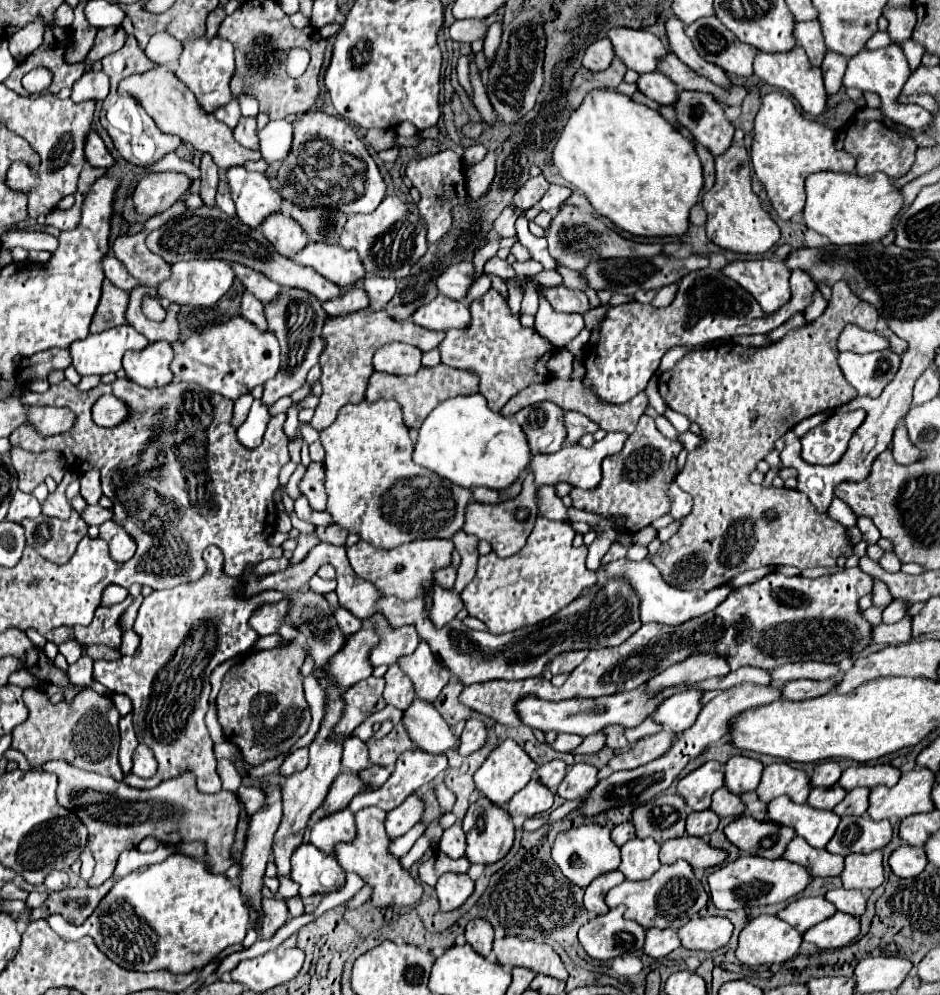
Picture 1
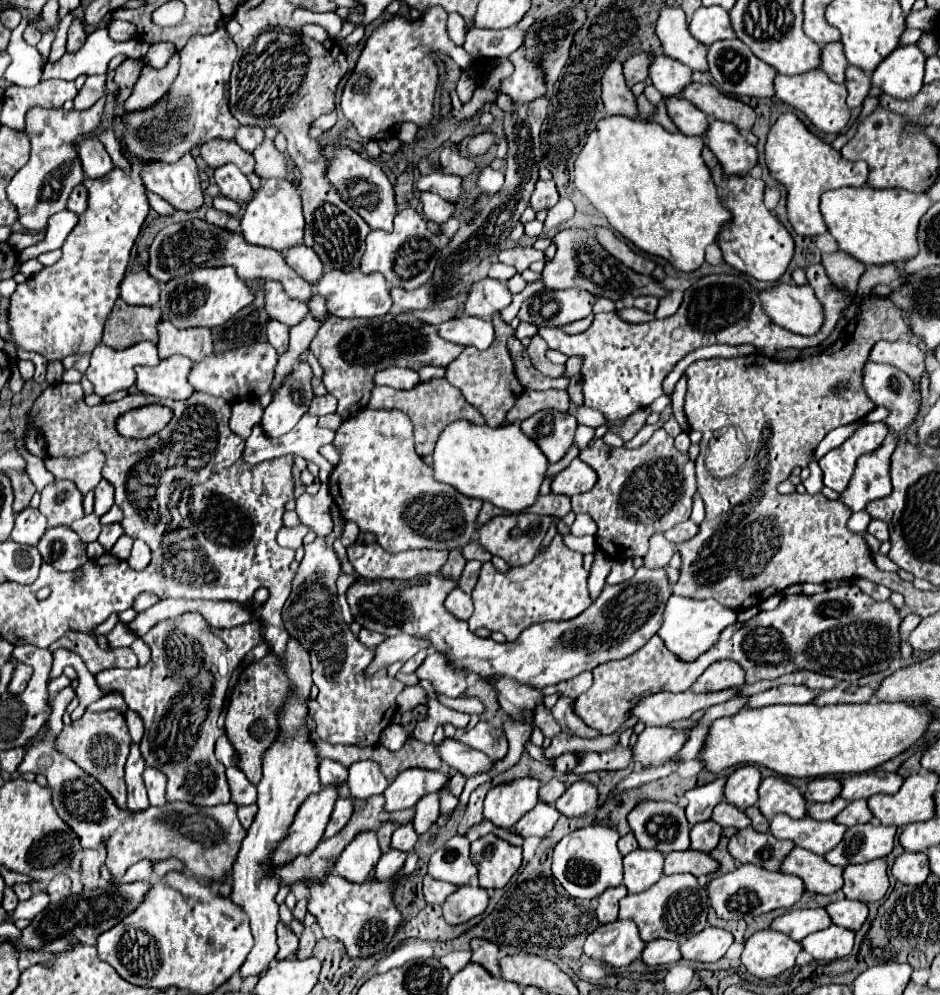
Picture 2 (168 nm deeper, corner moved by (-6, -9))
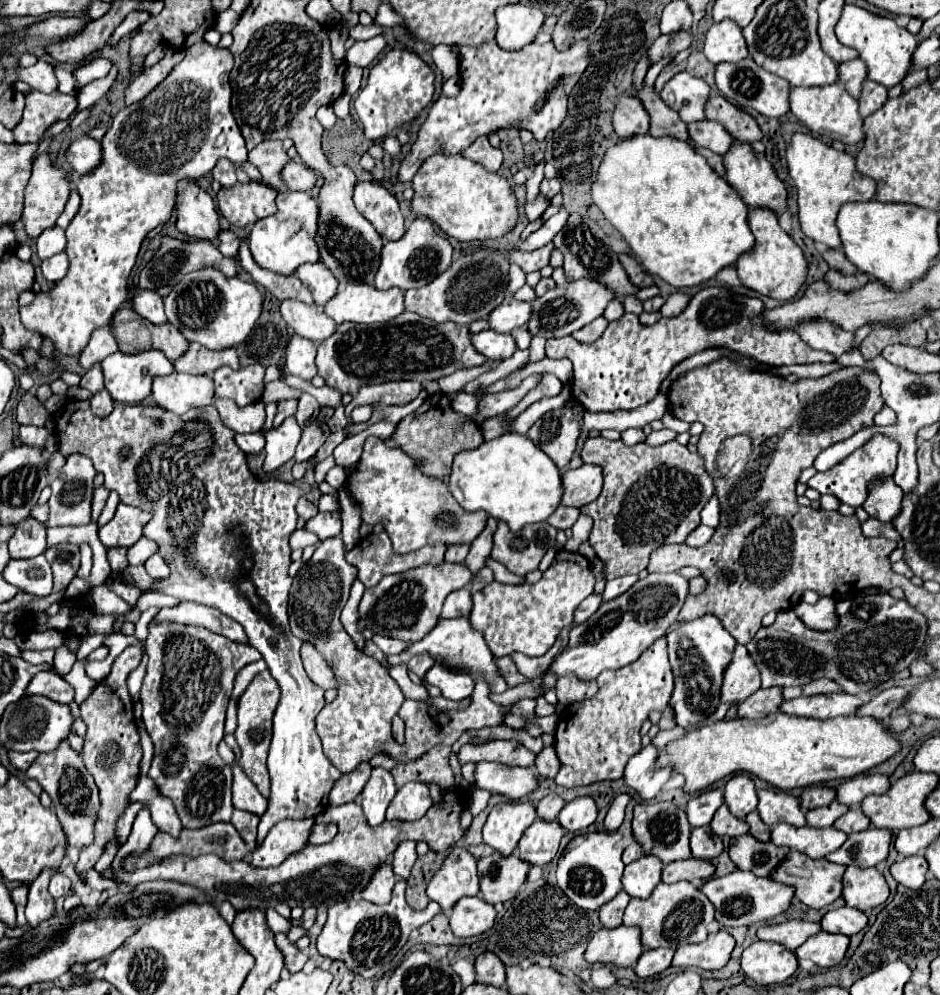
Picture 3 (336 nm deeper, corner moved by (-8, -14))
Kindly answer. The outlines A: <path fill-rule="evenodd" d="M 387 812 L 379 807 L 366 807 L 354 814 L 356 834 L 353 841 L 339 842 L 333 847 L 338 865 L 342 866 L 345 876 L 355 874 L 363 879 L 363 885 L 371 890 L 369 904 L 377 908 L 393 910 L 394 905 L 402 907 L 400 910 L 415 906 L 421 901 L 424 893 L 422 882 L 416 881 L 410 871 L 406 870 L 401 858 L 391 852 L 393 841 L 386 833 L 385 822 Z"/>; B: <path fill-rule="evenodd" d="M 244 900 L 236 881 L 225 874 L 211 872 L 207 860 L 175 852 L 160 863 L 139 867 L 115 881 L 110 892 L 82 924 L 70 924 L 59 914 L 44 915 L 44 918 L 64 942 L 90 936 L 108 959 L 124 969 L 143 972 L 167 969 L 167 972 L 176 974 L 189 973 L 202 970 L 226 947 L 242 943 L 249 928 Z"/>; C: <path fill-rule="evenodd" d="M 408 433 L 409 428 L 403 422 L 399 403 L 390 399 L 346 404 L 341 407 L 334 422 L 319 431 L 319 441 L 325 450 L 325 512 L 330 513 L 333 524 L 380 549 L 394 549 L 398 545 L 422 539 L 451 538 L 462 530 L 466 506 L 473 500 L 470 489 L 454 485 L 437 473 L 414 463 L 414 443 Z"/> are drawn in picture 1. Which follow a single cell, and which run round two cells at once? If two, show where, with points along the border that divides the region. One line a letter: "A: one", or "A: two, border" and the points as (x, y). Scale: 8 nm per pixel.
A: one
B: one
C: one

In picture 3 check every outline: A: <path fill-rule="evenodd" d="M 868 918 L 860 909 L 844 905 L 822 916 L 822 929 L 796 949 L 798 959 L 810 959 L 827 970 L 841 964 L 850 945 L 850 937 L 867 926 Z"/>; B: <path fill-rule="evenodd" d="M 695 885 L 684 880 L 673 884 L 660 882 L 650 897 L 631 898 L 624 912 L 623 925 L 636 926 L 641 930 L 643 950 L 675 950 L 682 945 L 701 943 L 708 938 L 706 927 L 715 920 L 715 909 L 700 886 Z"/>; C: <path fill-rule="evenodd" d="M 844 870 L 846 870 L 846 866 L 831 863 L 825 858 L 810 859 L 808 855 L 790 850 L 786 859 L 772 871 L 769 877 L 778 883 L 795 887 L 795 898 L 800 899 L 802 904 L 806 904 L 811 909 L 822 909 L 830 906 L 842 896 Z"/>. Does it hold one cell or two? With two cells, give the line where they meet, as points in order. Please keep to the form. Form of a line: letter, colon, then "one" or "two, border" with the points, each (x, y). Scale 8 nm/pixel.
A: two, border (823, 931), (844, 934), (848, 938)
B: one
C: one

